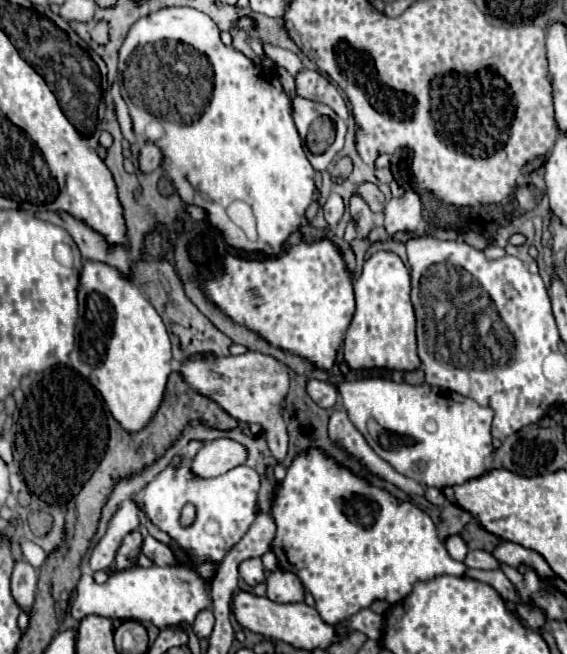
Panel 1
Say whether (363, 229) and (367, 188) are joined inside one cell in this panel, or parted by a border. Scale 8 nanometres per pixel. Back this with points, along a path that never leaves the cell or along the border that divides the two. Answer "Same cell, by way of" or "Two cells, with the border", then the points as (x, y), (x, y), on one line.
Two cells, with the border (355, 192), (358, 195), (360, 195), (362, 199), (364, 199), (364, 201), (368, 204), (368, 207), (370, 207), (370, 209), (377, 216)

